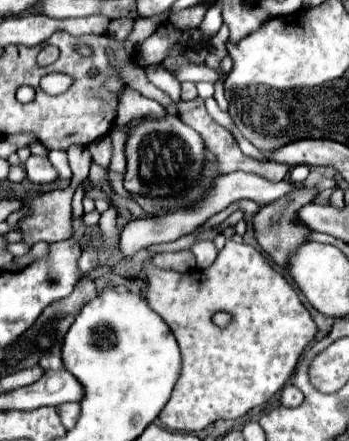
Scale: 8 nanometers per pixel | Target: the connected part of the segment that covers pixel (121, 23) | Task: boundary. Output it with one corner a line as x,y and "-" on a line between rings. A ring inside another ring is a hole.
118,19
110,22
107,34
115,40
124,41
132,31
134,21
131,19

